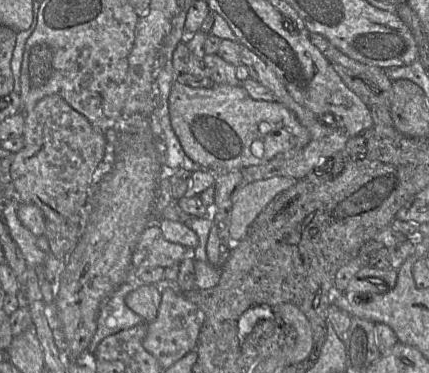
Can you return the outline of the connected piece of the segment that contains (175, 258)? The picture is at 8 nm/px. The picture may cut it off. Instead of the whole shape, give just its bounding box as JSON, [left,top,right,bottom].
[132,222,192,271]

